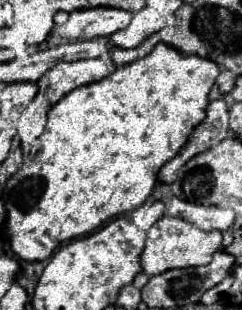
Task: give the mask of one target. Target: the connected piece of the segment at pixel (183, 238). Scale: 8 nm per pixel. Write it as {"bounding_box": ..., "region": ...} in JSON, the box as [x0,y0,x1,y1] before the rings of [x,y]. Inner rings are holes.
{"bounding_box":[139,215,221,275],"region":[[[173,215],[161,217],[149,231],[145,247],[139,255],[141,269],[147,275],[161,273],[171,267],[195,267],[195,265],[207,265],[215,251],[221,249],[221,231],[201,231],[193,223],[187,223],[187,219],[179,219]]]}

